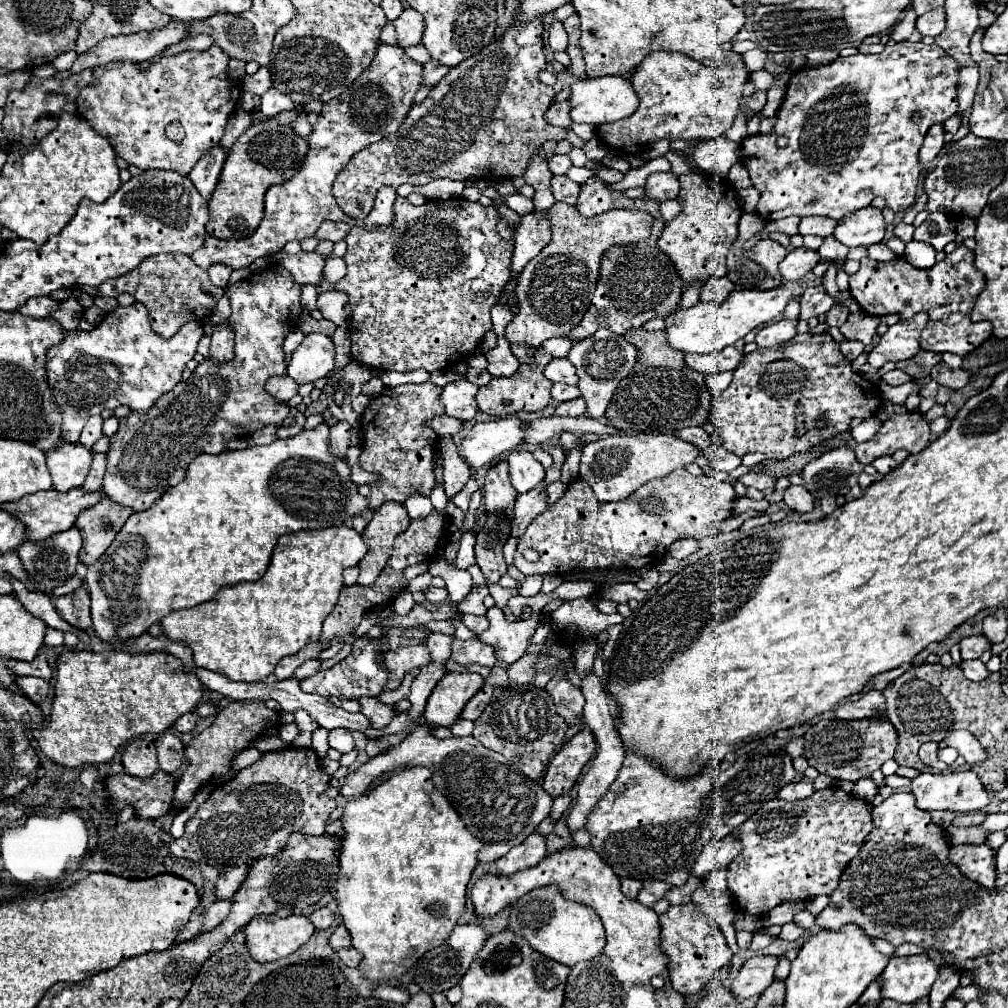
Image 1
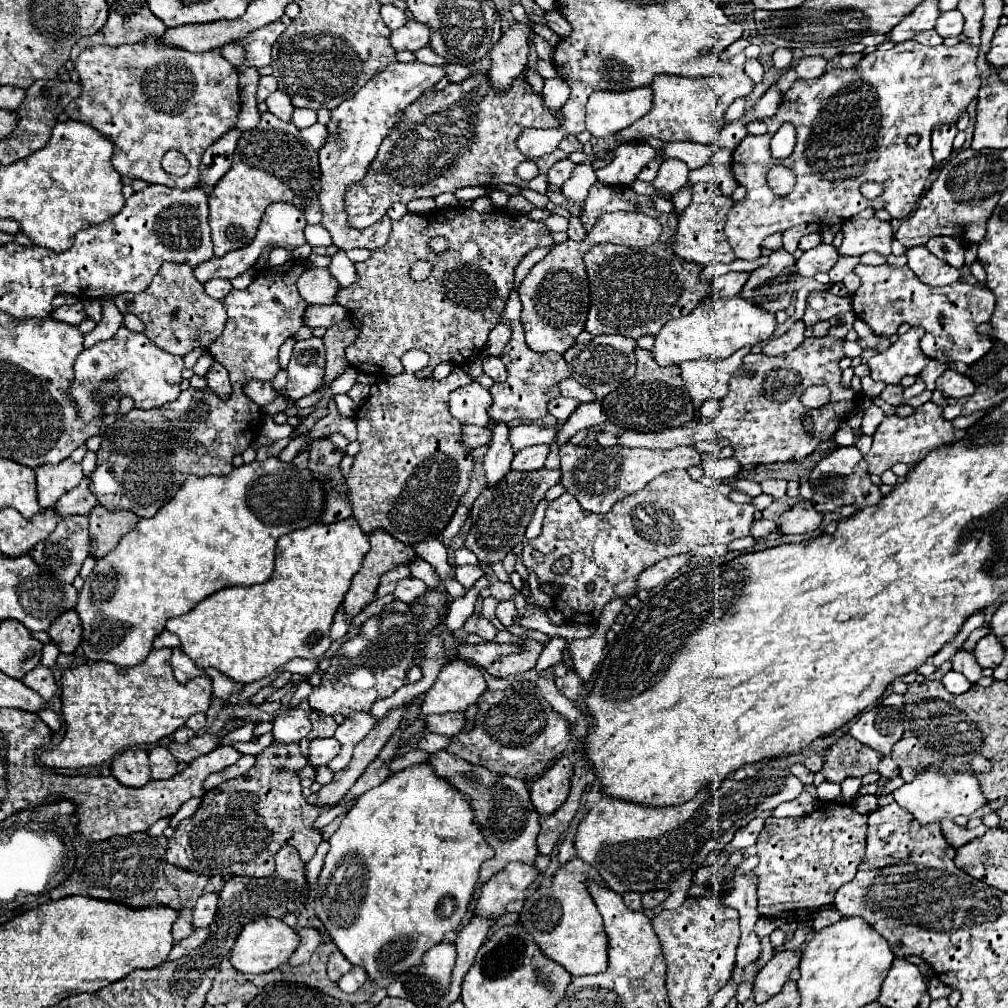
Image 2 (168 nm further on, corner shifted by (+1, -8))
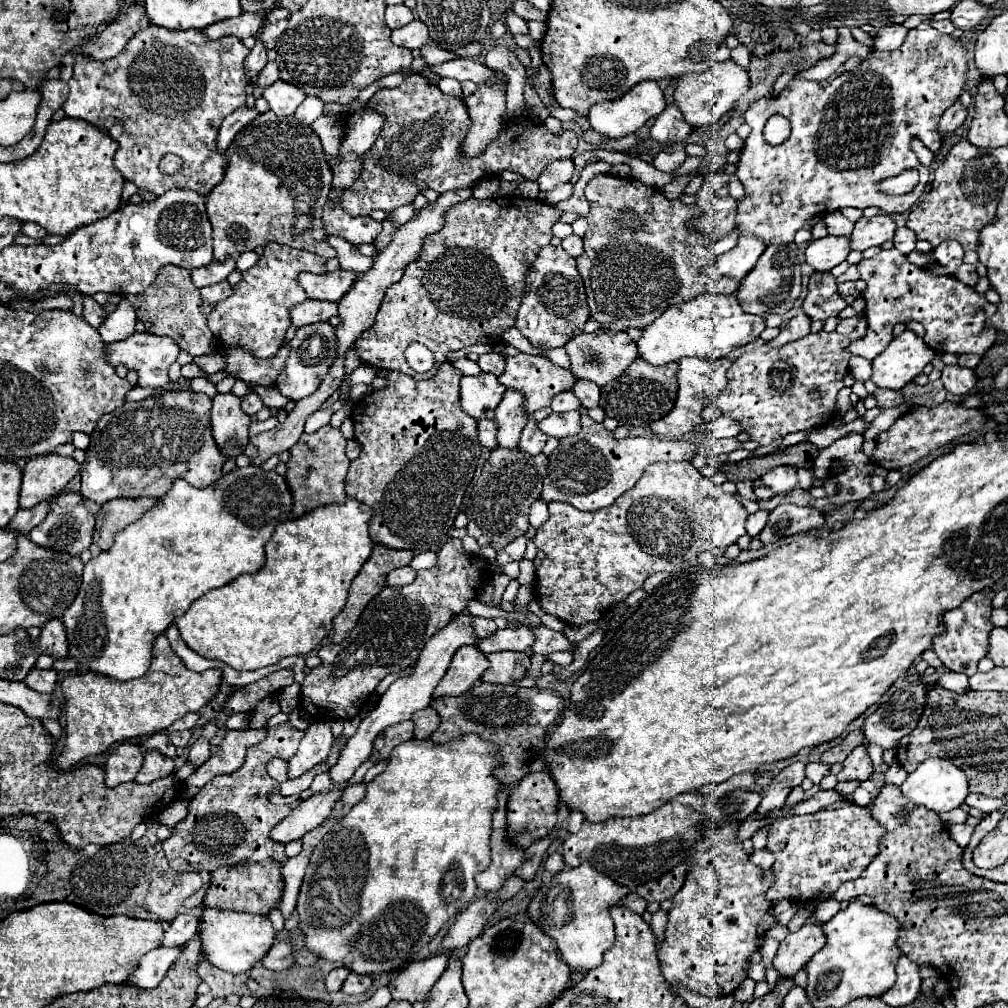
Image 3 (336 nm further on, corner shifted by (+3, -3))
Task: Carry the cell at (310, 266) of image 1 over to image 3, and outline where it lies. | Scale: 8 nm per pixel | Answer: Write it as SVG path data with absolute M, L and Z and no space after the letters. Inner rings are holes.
M334 270L334 272L322 274L322 276L304 272L298 278L298 282L306 290L308 298L328 300L328 302L340 302L340 298L350 290L354 280L356 280L356 274L346 272L346 270Z

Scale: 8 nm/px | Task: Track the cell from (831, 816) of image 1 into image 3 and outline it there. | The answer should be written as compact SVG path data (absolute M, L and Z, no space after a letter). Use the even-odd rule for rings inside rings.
M836 802L814 814L776 818L768 828L766 850L774 854L774 882L766 890L770 902L792 900L796 904L814 902L820 896L834 896L834 890L860 876L878 854L878 840L884 828L872 818L870 808L854 802Z

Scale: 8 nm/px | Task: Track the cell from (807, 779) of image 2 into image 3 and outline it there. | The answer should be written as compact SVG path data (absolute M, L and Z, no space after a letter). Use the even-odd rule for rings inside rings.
M808 764L808 766L806 766L806 776L808 776L814 784L818 784L818 782L828 774L828 770L830 770L830 766L826 766L826 764Z

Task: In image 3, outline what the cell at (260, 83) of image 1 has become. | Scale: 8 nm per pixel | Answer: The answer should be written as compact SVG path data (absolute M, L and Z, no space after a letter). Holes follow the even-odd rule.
M268 62L268 64L262 68L262 72L258 74L256 84L258 84L260 88L268 88L268 86L274 84L276 80L278 80L278 66L276 66L276 62Z

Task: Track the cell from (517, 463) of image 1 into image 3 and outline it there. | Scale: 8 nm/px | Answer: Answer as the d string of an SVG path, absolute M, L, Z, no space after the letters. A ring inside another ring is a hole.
M530 420L530 422L526 424L526 428L522 430L522 438L520 438L518 448L524 450L526 454L536 456L536 454L542 452L546 440L548 440L548 436L542 434L542 432L536 428L536 420Z

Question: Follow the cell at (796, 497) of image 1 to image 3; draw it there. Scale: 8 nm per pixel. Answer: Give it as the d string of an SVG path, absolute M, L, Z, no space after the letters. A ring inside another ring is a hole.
M780 504L770 512L770 518L760 532L762 544L774 542L774 532L780 536L792 536L798 532L806 532L812 528L820 528L824 524L824 514L814 506L794 506Z

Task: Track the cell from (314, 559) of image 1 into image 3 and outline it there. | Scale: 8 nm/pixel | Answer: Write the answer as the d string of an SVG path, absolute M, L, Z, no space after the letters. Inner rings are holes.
M346 500L344 504L320 506L302 518L278 524L274 536L266 544L266 564L260 572L242 574L230 584L206 592L192 602L186 614L174 620L186 646L204 658L222 660L238 672L258 670L262 666L276 664L286 656L306 656L314 648L322 646L332 632L332 618L346 604L354 576L372 552L374 544L368 536L370 516L372 510L366 504Z

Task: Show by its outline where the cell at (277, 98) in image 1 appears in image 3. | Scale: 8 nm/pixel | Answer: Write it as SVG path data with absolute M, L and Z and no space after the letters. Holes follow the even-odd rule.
M282 80L268 86L262 96L268 100L272 112L280 118L292 116L294 110L300 106L300 102L306 98L306 94L300 88L288 84L288 82L282 82Z

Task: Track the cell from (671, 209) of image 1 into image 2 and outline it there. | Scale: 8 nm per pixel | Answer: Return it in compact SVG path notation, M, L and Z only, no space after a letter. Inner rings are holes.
M684 185L684 187L680 187L680 189L674 193L672 203L676 205L676 211L684 211L684 209L690 205L690 199L692 199L690 185Z

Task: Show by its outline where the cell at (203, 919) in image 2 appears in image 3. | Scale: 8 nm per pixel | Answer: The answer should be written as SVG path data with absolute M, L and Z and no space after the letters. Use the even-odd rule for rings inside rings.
M190 912L178 914L176 920L170 926L164 928L166 932L164 932L162 946L182 946L182 944L186 944L198 932L198 924L200 924L198 914L190 914Z

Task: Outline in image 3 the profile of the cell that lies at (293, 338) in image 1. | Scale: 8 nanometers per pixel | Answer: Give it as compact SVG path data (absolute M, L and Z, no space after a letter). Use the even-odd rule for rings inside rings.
M282 344L282 348L278 350L278 354L274 354L268 360L256 360L252 354L244 352L242 348L224 348L222 356L228 362L226 372L232 374L234 378L240 378L248 384L260 384L260 386L272 386L278 378L278 374L284 370L286 366L286 358L288 358L290 350L288 344Z

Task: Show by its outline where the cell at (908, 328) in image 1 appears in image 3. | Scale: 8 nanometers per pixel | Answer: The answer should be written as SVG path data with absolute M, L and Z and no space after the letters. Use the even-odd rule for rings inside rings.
M904 330L872 360L872 382L880 388L900 390L916 378L934 356L936 352L918 334Z

